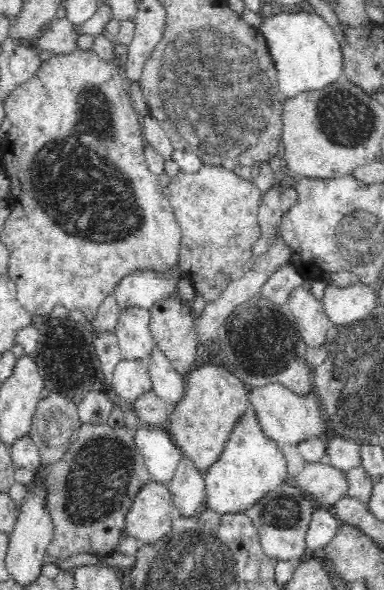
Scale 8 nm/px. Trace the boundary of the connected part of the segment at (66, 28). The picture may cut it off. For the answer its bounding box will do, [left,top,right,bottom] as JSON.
[37,17,80,54]

